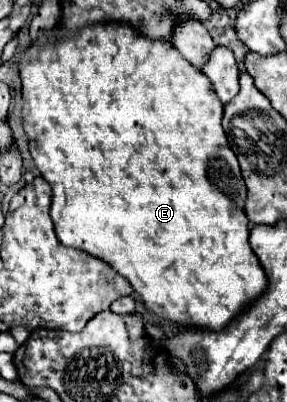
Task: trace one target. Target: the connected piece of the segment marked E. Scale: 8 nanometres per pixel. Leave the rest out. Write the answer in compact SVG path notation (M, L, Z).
M91 25L91 27L83 27L79 29L77 37L69 37L69 39L55 39L55 41L49 41L45 45L31 45L25 53L23 53L23 59L19 63L19 69L21 69L21 81L23 81L23 97L25 97L25 105L23 105L23 129L29 137L29 151L31 151L31 157L37 165L37 169L41 171L41 175L45 177L45 181L51 185L53 189L53 199L51 199L51 219L53 219L53 225L55 225L55 233L59 237L59 241L67 247L75 247L79 251L85 251L85 253L91 253L93 257L99 257L101 261L107 261L107 265L111 265L117 273L121 273L133 287L133 291L141 297L141 301L145 303L145 307L157 315L157 317L163 317L163 319L169 319L171 323L177 323L181 329L203 329L203 331L221 331L225 329L227 323L231 323L235 317L239 317L239 313L243 313L253 301L257 301L265 289L267 289L267 275L257 259L257 255L253 253L251 245L249 245L249 219L245 215L245 201L247 201L247 189L245 189L245 181L241 177L241 171L239 171L239 163L237 163L237 157L235 153L231 151L229 147L229 141L225 137L225 131L221 127L221 119L223 119L223 103L219 101L219 97L215 95L209 79L197 71L191 63L187 63L181 53L167 41L149 41L145 37L141 37L137 31L133 31L129 25Z

